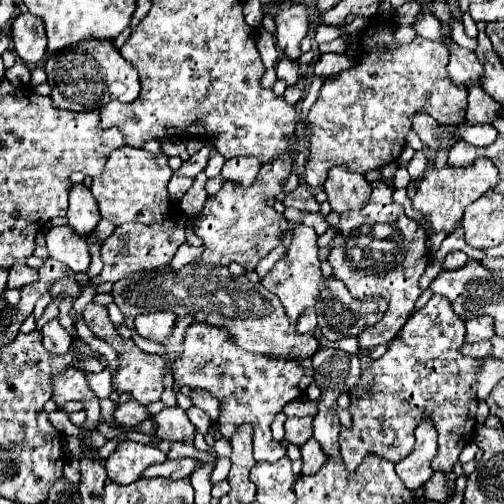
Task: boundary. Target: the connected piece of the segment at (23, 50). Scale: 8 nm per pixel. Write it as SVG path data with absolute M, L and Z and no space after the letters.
M21 13L11 23L11 37L15 43L15 53L27 63L33 65L43 59L47 37L45 37L45 25L39 17L31 13Z

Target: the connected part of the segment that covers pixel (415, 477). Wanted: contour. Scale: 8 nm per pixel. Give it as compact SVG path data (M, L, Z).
M425 421L415 429L415 447L413 451L395 463L395 473L401 477L407 489L419 489L431 477L431 457L437 453L437 433L431 421Z

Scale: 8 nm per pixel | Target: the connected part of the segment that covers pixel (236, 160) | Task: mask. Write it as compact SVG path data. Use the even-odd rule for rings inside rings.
M233 157L227 159L223 165L223 179L227 181L235 181L243 187L251 185L251 181L255 181L255 173L259 171L259 161L255 157Z

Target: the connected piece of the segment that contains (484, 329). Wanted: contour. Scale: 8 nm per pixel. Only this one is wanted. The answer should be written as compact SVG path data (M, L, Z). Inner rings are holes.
M485 315L475 317L471 321L465 321L465 325L467 325L467 337L465 337L467 343L477 343L483 339L491 339L495 335L491 317L485 317Z

